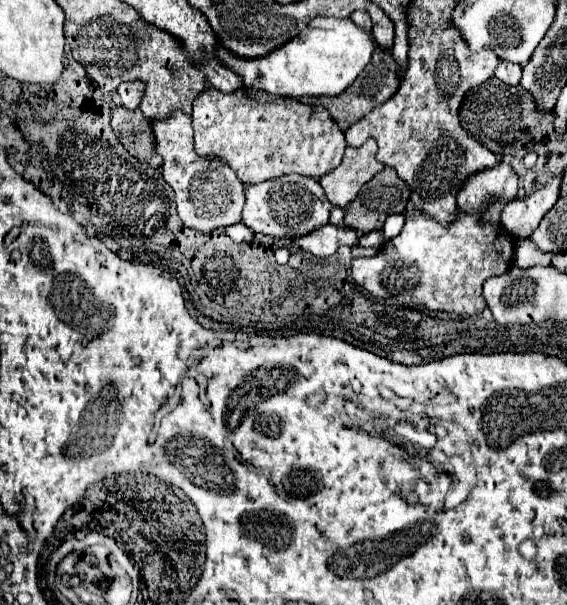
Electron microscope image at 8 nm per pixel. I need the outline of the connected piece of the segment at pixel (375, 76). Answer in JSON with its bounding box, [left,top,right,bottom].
[298,48,398,132]

